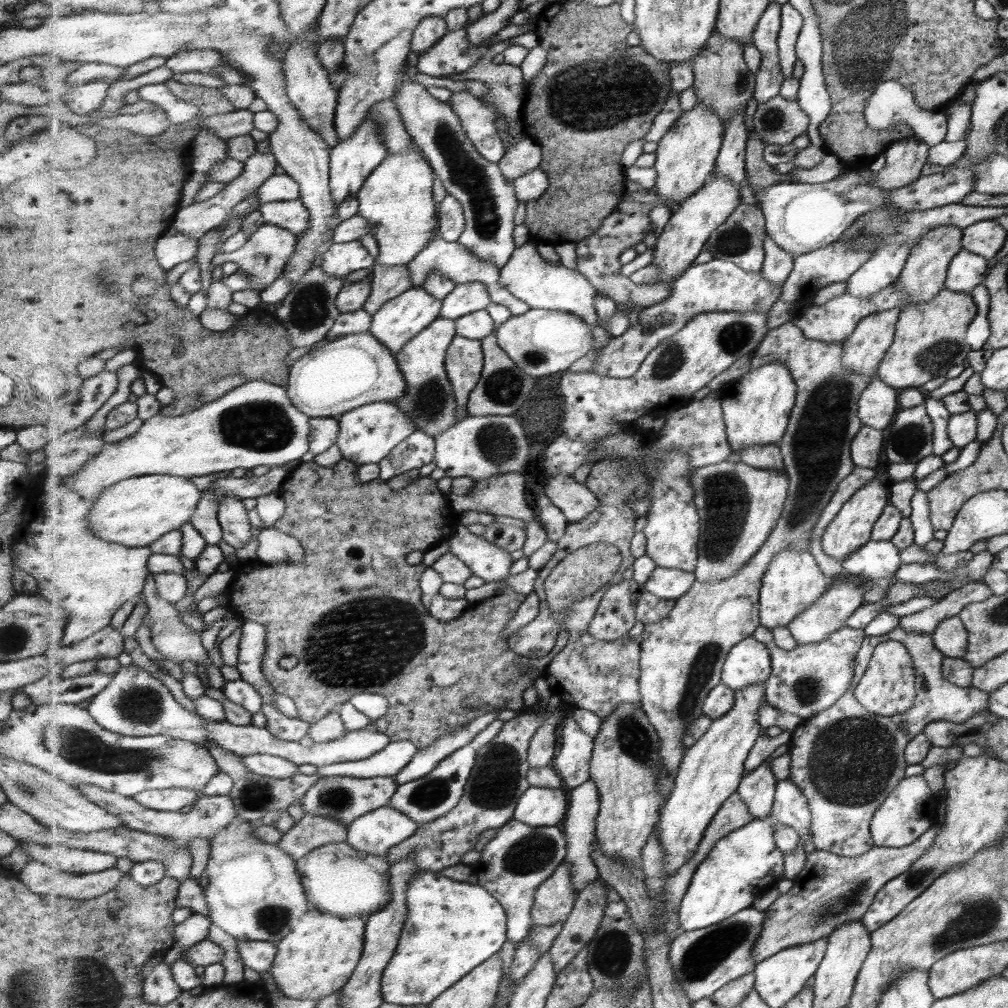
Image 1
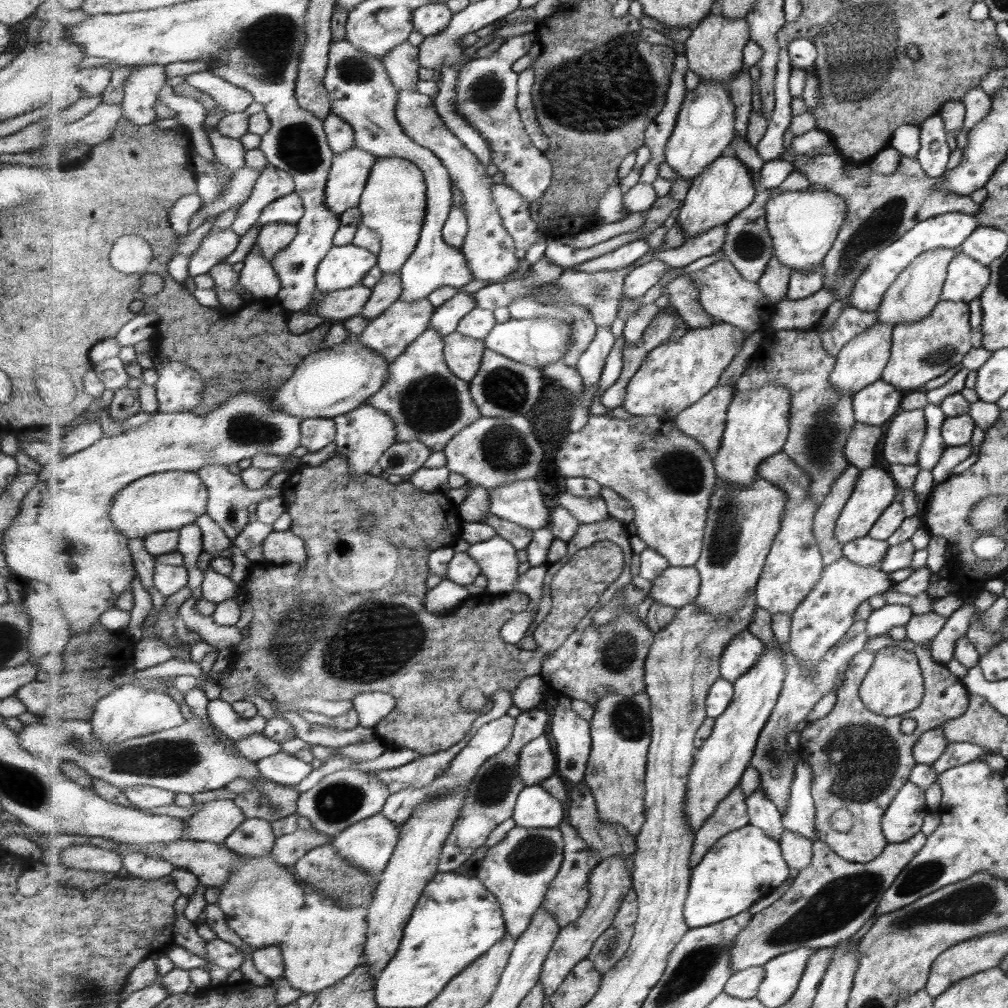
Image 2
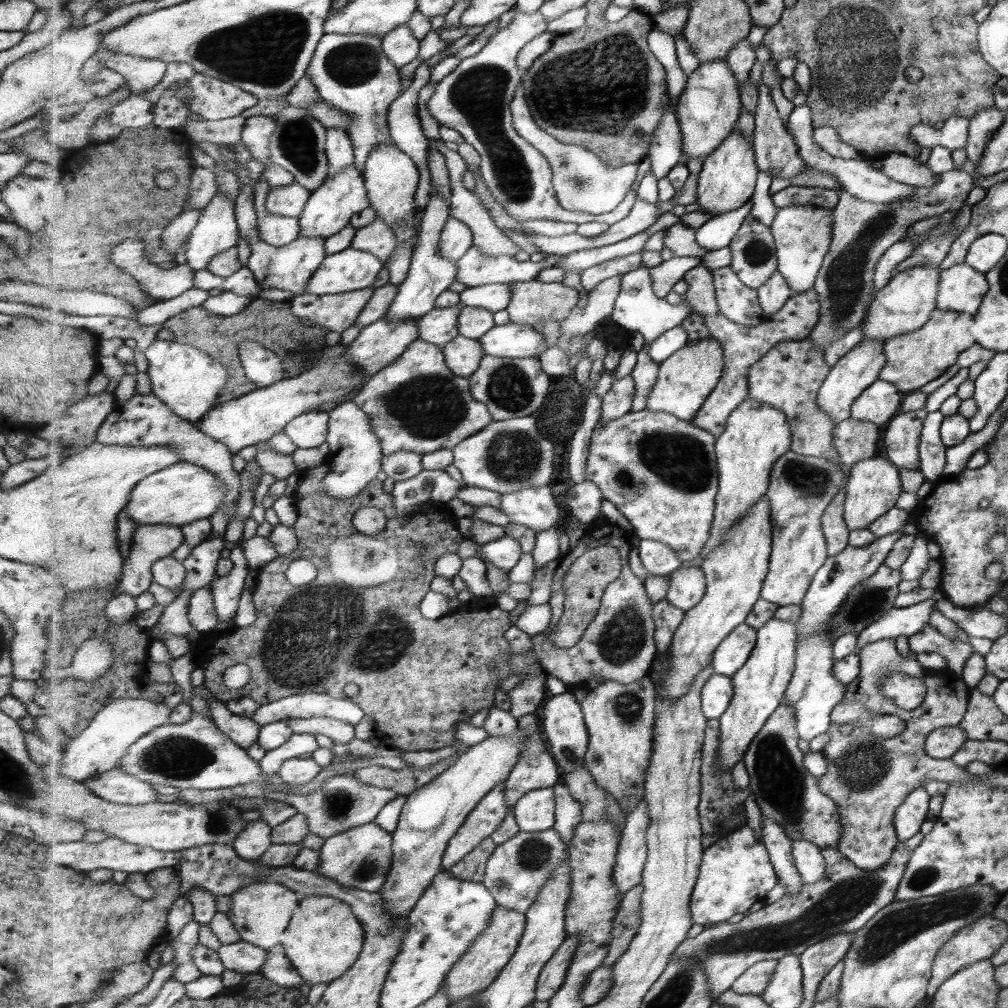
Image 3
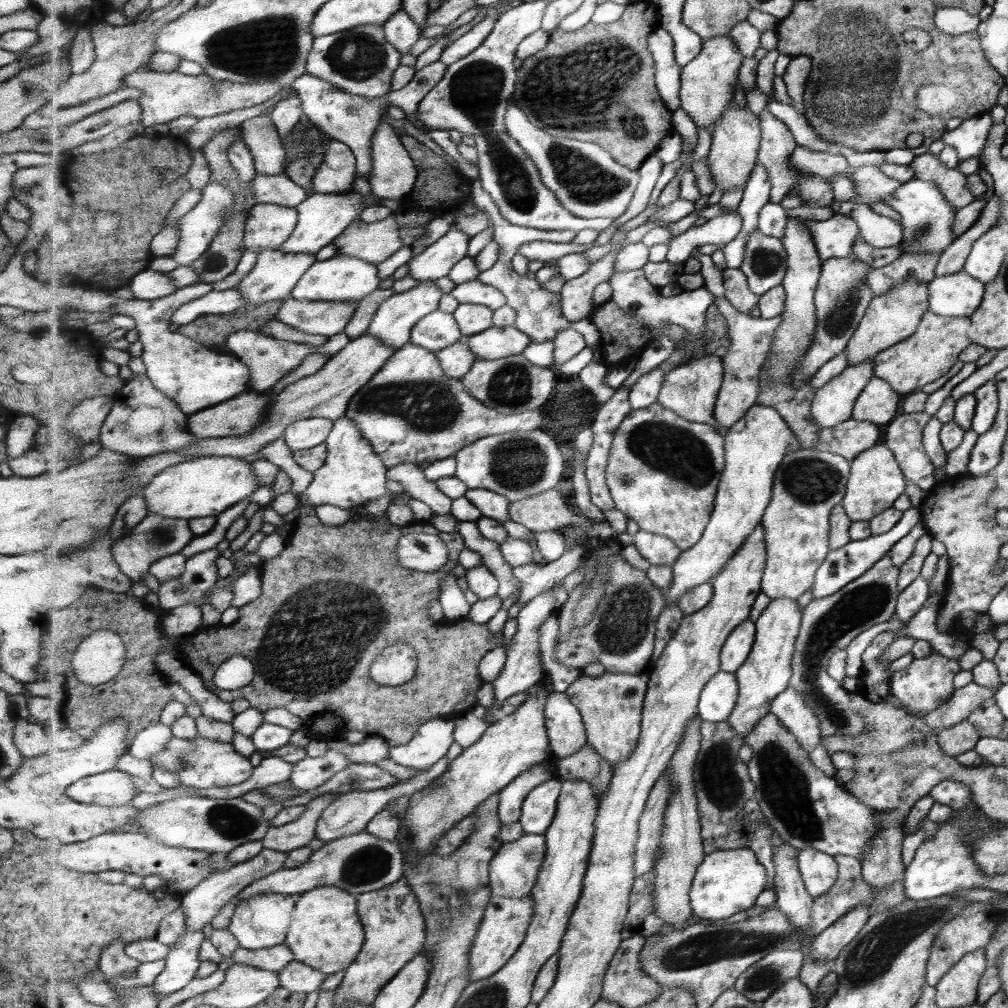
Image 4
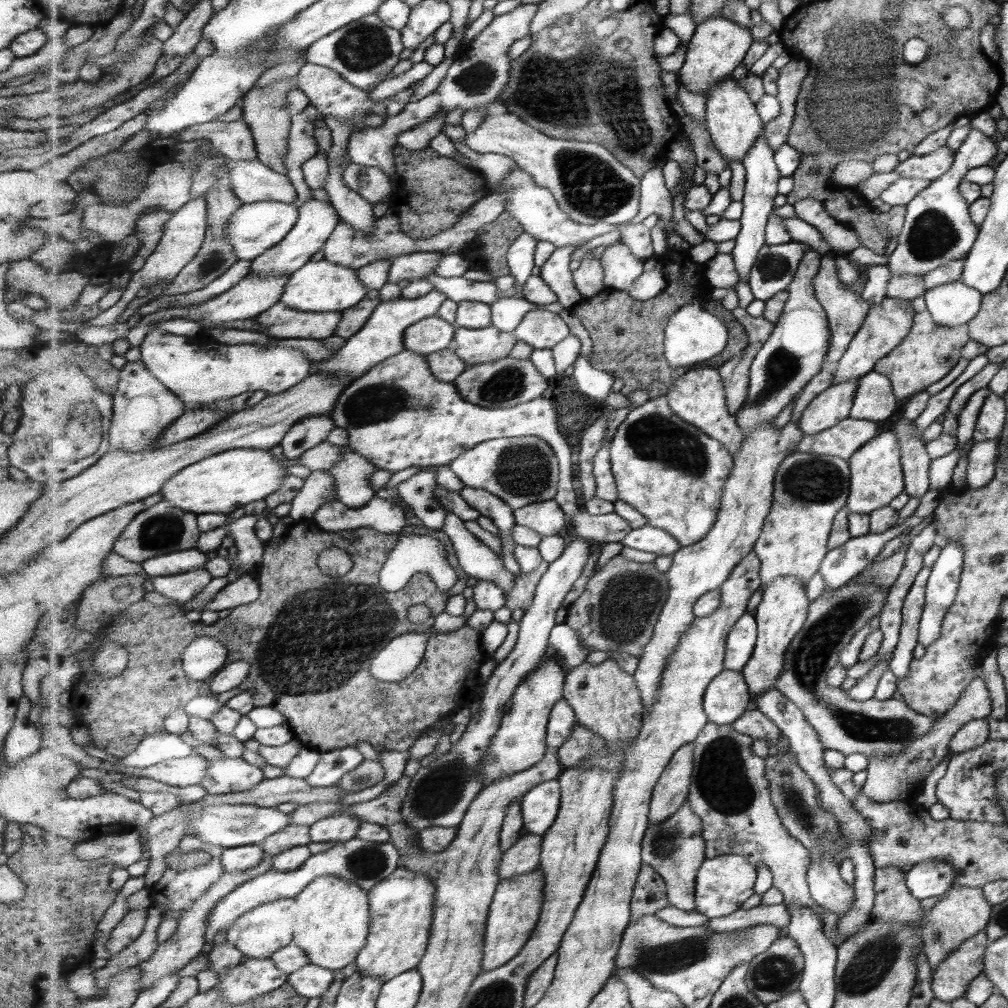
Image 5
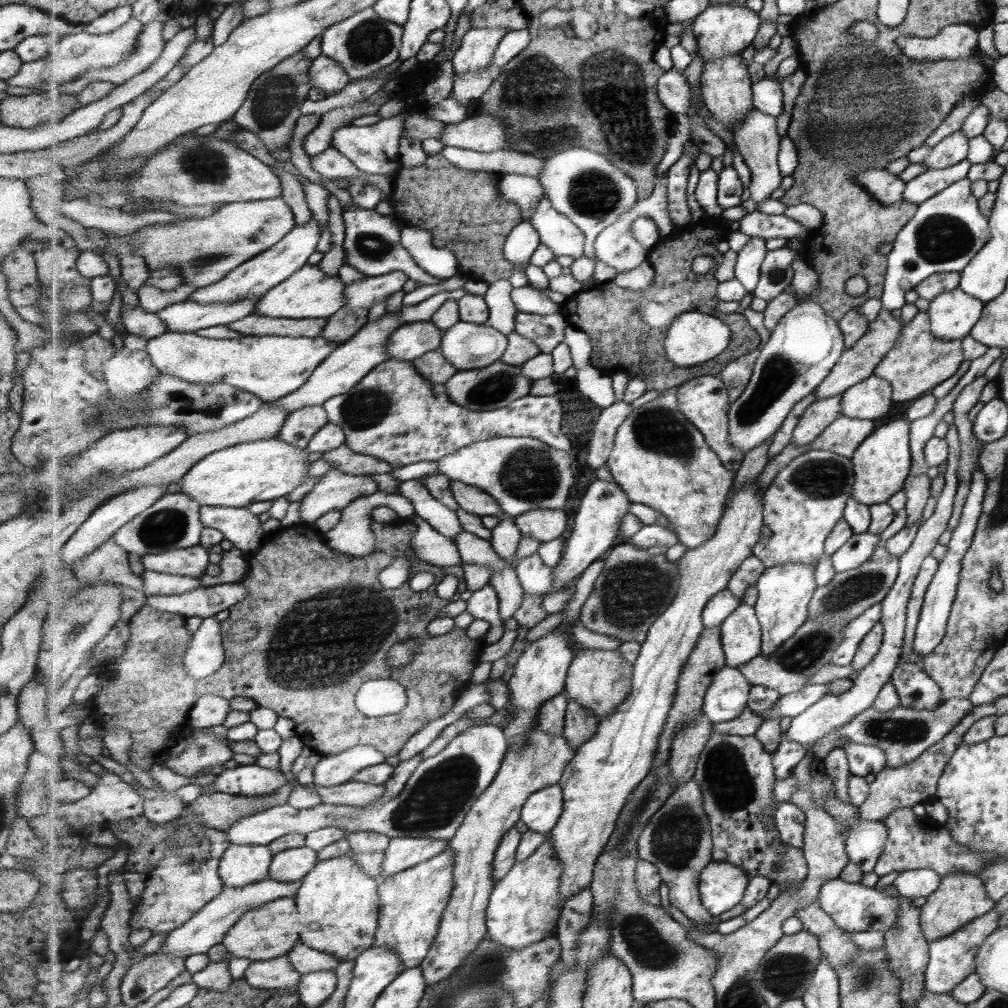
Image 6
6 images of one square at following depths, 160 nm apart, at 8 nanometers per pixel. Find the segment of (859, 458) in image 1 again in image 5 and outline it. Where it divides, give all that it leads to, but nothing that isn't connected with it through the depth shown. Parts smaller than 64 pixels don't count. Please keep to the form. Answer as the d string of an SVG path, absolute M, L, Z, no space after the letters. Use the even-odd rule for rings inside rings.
M847 417L827 431L815 436L805 435L795 453L838 456L849 462L851 454L875 435L877 426L874 422Z

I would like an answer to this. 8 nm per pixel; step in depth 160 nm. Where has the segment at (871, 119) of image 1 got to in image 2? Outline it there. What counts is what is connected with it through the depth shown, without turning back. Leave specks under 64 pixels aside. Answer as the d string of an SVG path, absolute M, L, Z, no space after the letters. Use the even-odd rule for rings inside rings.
M938 113L924 118L918 127L920 145L914 155L927 176L938 178L945 172L950 153L943 121Z

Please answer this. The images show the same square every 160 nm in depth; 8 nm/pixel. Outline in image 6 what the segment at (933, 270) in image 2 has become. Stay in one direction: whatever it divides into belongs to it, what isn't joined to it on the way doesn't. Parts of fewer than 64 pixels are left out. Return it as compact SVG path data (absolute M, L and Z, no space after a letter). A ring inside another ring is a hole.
M883 309L878 310L877 316L868 325L869 331L853 347L842 352L834 370L816 388L819 400L841 395L846 388L853 387L854 384L861 383L863 379L869 378L877 364L885 358L887 351L893 346L895 339L898 338L902 330L902 324L897 317L897 313Z

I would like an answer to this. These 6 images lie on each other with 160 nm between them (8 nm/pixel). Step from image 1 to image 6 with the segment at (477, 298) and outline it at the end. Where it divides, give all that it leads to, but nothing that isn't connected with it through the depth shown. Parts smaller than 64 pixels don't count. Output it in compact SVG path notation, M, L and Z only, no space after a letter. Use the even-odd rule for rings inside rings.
M419 321L398 328L387 341L391 359L414 361L440 348L444 330L433 321Z

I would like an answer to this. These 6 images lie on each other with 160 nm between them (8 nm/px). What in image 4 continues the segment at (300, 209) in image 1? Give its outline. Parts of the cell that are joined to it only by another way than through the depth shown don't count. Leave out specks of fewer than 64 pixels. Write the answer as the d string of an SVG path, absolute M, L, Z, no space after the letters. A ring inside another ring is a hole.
M256 172L251 187L259 203L279 204L280 207L298 208L309 194L306 188L289 178L289 175Z

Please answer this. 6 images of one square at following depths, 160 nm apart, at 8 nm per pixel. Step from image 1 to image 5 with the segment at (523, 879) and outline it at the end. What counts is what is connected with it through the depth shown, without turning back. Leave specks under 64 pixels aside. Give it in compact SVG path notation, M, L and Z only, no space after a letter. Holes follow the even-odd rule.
M528 833L522 836L509 851L502 856L498 873L503 878L529 874L540 868L542 858L542 844L544 836Z

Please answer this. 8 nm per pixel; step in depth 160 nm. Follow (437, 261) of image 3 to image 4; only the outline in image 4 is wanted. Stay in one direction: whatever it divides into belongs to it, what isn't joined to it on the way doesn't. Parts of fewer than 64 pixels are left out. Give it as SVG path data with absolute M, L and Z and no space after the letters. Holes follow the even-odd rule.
M421 281L420 285L404 293L395 293L386 300L377 311L367 333L382 340L388 347L395 350L403 348L410 342L413 327L427 314L440 308L444 292L437 286L436 281Z

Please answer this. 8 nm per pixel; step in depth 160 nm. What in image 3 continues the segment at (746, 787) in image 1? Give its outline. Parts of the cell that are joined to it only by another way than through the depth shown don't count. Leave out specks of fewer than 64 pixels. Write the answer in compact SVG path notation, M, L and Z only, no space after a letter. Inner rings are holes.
M763 816L762 841L770 853L771 862L778 873L780 883L786 886L785 894L799 894L804 887L803 877L795 866L793 856L793 841L785 829L770 816Z

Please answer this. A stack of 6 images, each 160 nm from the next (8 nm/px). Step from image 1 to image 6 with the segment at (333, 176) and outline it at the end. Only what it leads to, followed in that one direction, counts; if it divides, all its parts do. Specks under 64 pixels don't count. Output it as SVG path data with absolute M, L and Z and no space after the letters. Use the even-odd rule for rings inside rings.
M315 218L305 224L298 224L274 248L271 247L258 256L254 256L253 259L246 260L223 280L198 288L197 292L190 296L190 299L201 304L231 304L241 299L261 298L267 294L267 291L285 282L295 272L306 266L310 256L318 251L319 241L322 240L322 231L322 224Z

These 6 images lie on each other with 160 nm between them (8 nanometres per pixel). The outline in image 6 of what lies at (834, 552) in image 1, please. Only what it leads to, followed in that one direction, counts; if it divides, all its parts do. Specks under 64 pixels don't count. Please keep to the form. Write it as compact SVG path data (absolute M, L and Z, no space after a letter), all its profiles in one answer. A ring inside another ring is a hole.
M894 416L893 420L877 426L864 438L850 458L854 472L851 498L860 504L871 506L885 503L894 492L902 490L911 467L908 436L908 421L904 417Z

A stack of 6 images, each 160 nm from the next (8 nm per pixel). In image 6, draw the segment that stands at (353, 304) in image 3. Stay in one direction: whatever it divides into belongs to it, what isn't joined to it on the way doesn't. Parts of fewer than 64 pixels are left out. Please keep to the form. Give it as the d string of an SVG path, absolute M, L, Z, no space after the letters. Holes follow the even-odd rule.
M253 313L237 322L227 324L227 326L231 330L247 336L307 336L315 338L322 335L327 321L328 318L273 318Z

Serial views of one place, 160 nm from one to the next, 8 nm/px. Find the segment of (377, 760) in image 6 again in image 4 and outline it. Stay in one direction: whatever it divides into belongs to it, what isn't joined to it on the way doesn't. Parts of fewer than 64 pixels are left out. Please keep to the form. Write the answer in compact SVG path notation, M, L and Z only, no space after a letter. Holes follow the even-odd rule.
M328 749L323 756L306 756L303 760L296 762L289 781L292 786L301 790L313 790L355 761L337 750Z

